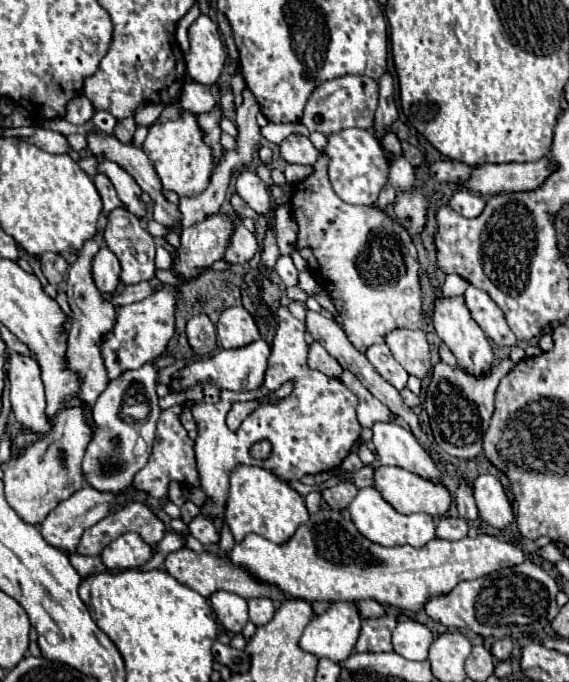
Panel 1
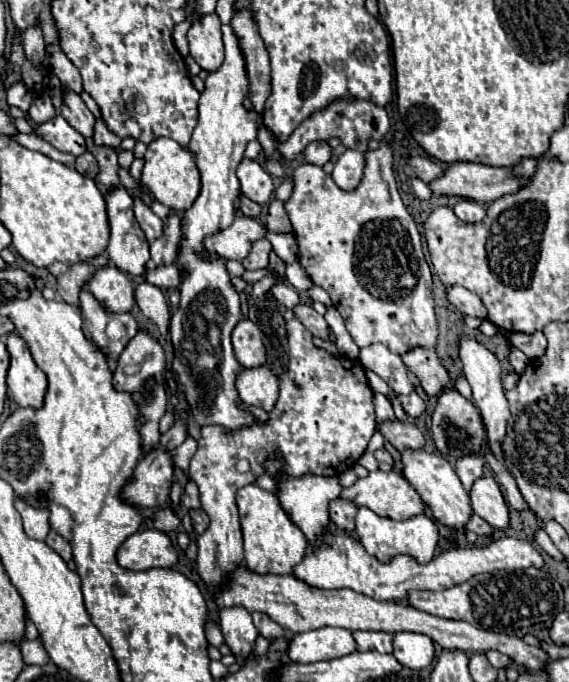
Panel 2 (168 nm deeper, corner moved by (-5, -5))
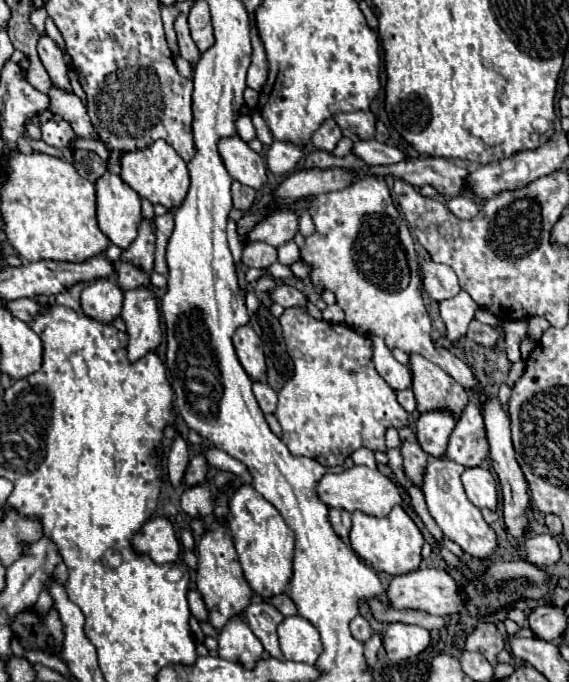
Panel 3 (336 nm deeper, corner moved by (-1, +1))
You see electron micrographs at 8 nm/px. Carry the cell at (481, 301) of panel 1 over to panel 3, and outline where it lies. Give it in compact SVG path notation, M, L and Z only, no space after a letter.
M428 260L424 264L424 280L422 282L424 282L424 288L430 294L430 298L434 298L438 302L452 298L460 292L458 278L452 272L452 268L448 268L444 264L436 264L432 260Z

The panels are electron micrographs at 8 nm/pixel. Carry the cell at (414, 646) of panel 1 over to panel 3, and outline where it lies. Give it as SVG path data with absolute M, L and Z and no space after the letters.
M388 624L382 642L388 658L392 662L402 662L424 652L430 644L430 632L410 624Z

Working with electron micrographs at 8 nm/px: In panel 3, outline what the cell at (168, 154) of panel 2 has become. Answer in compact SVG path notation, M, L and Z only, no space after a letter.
M156 140L144 150L134 150L124 154L120 176L142 198L148 198L152 204L162 204L168 210L176 210L184 202L184 196L188 194L188 184L190 184L186 162L176 154L176 150L166 140Z

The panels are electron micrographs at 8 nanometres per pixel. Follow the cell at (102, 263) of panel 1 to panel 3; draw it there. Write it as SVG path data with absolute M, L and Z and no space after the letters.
M98 278L86 284L82 290L82 310L102 322L112 322L122 310L124 292L112 278Z

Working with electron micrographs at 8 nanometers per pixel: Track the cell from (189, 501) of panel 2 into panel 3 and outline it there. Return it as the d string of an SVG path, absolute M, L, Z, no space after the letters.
M194 456L186 468L186 474L184 474L184 484L190 488L190 486L198 486L206 480L206 460L204 456Z

